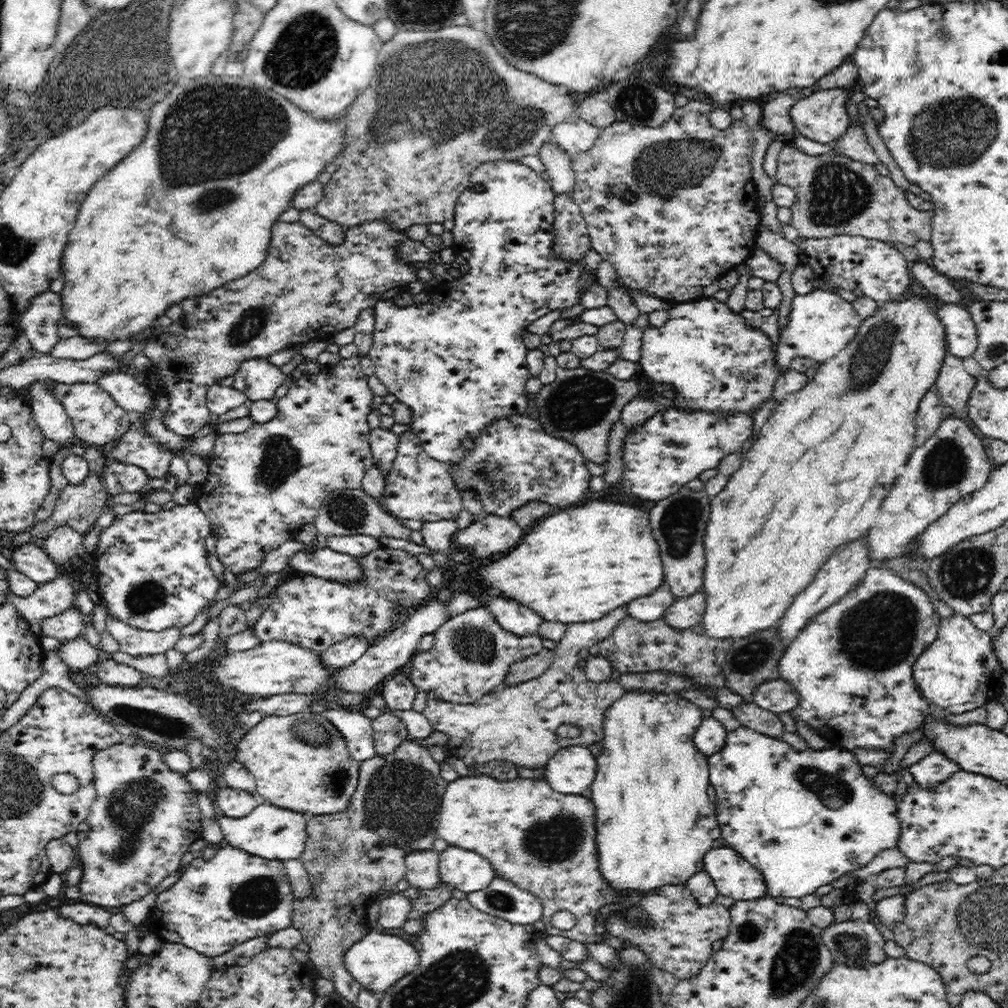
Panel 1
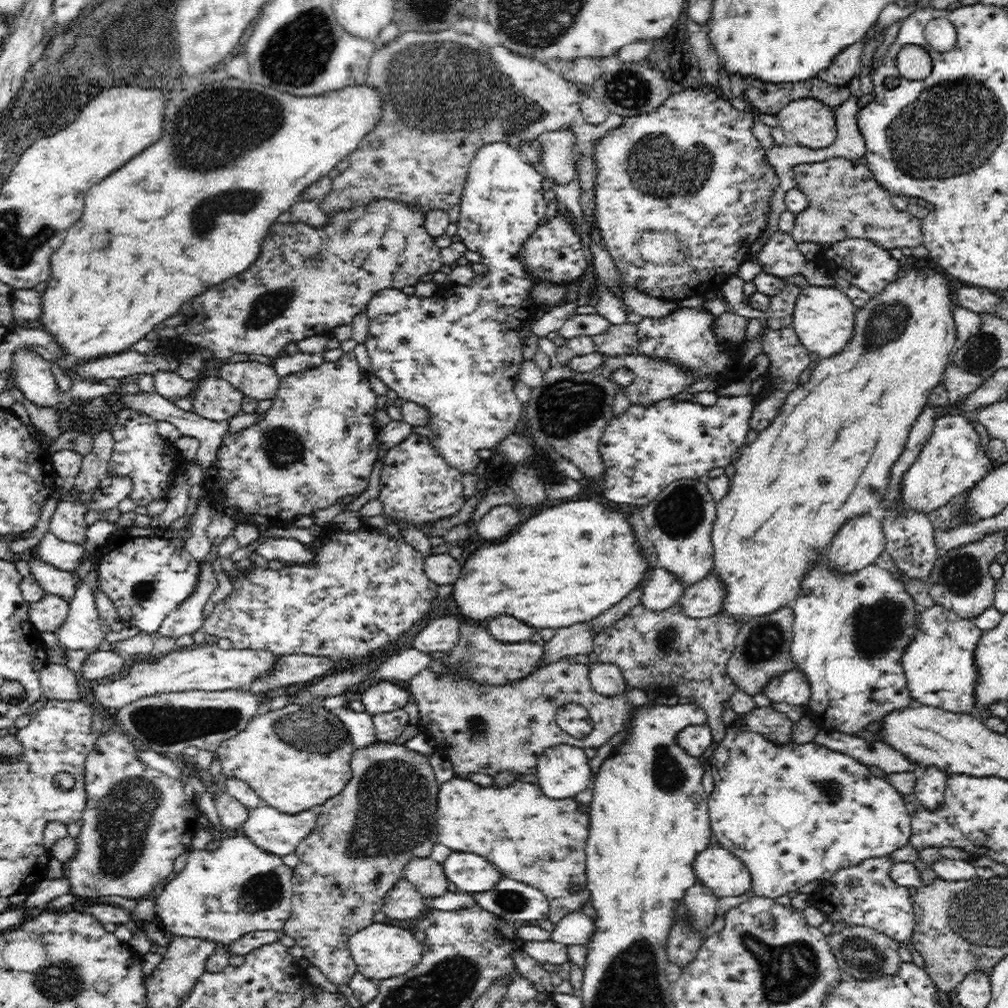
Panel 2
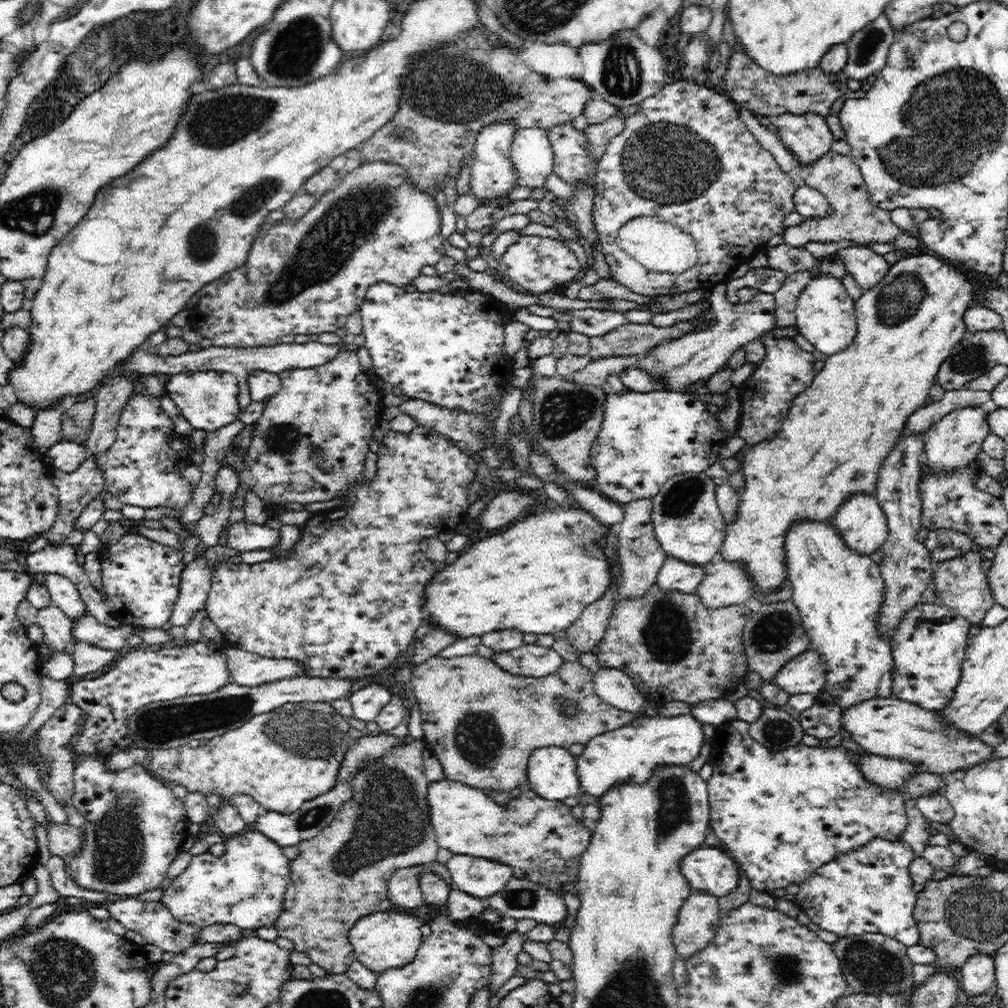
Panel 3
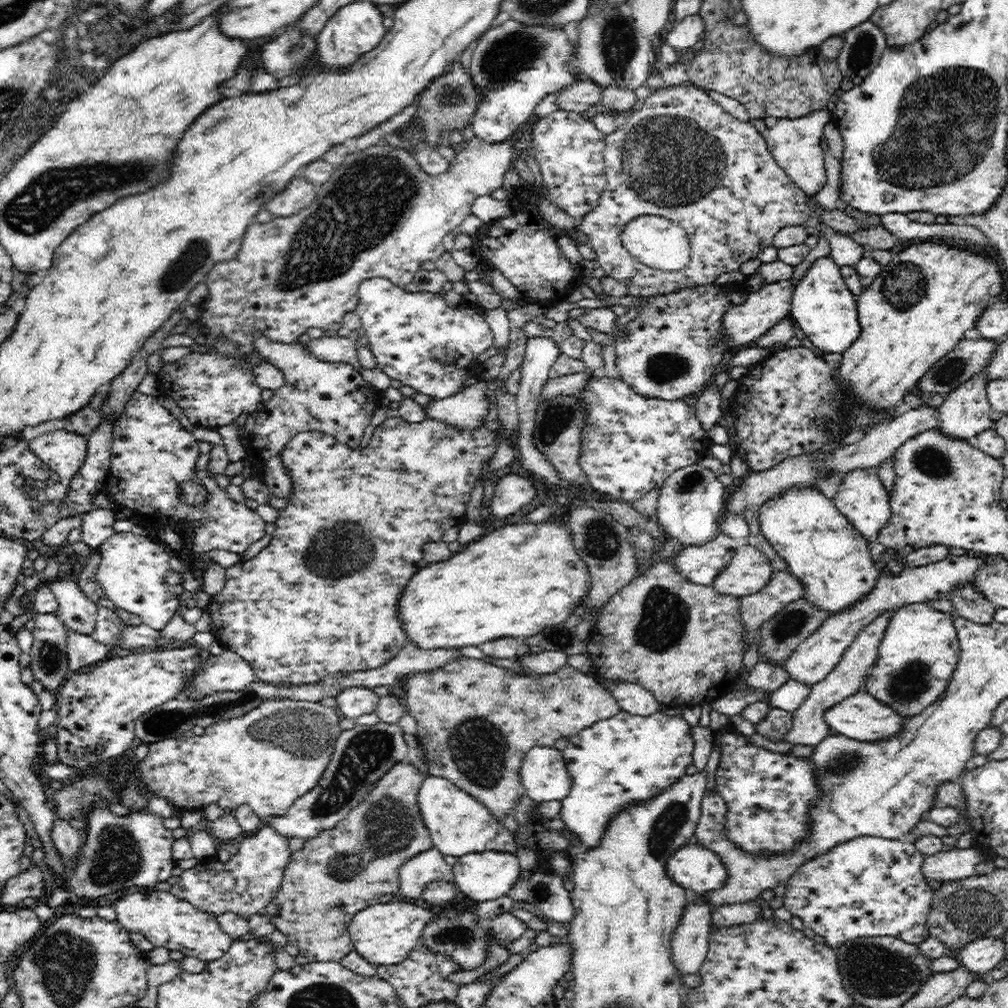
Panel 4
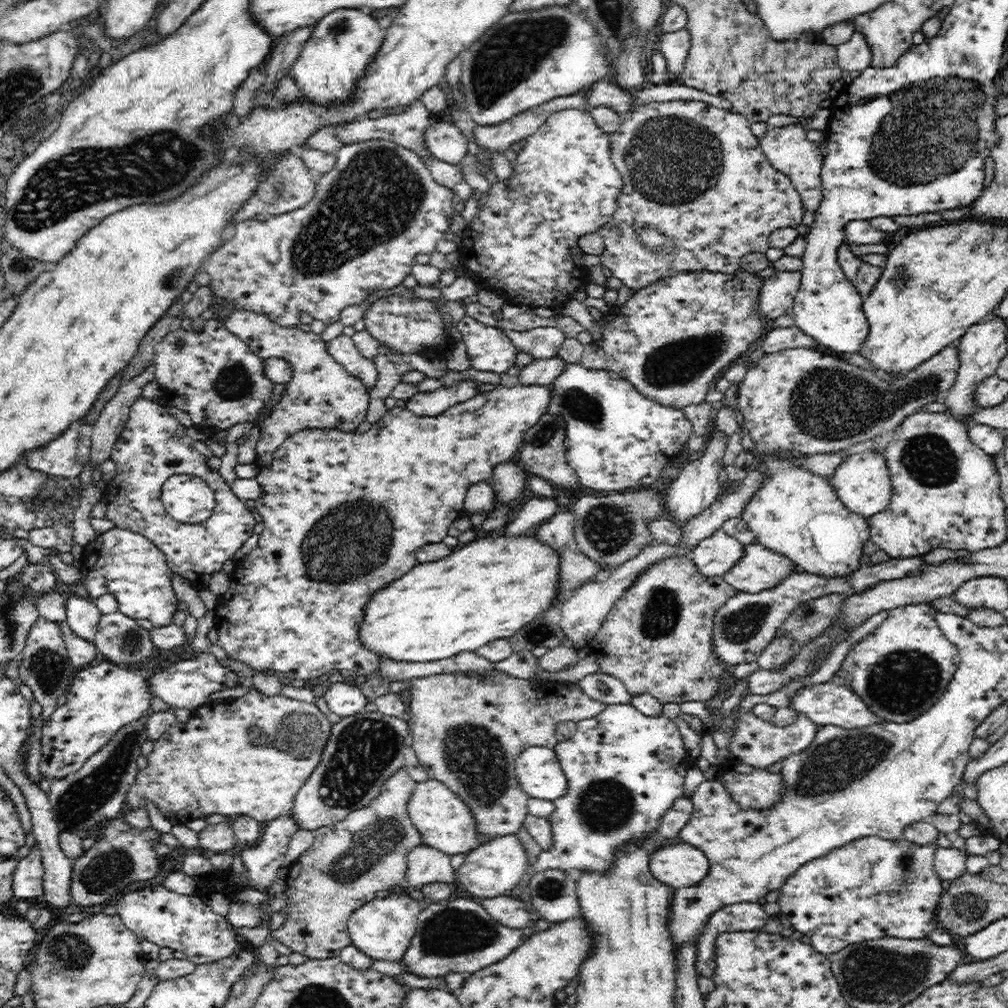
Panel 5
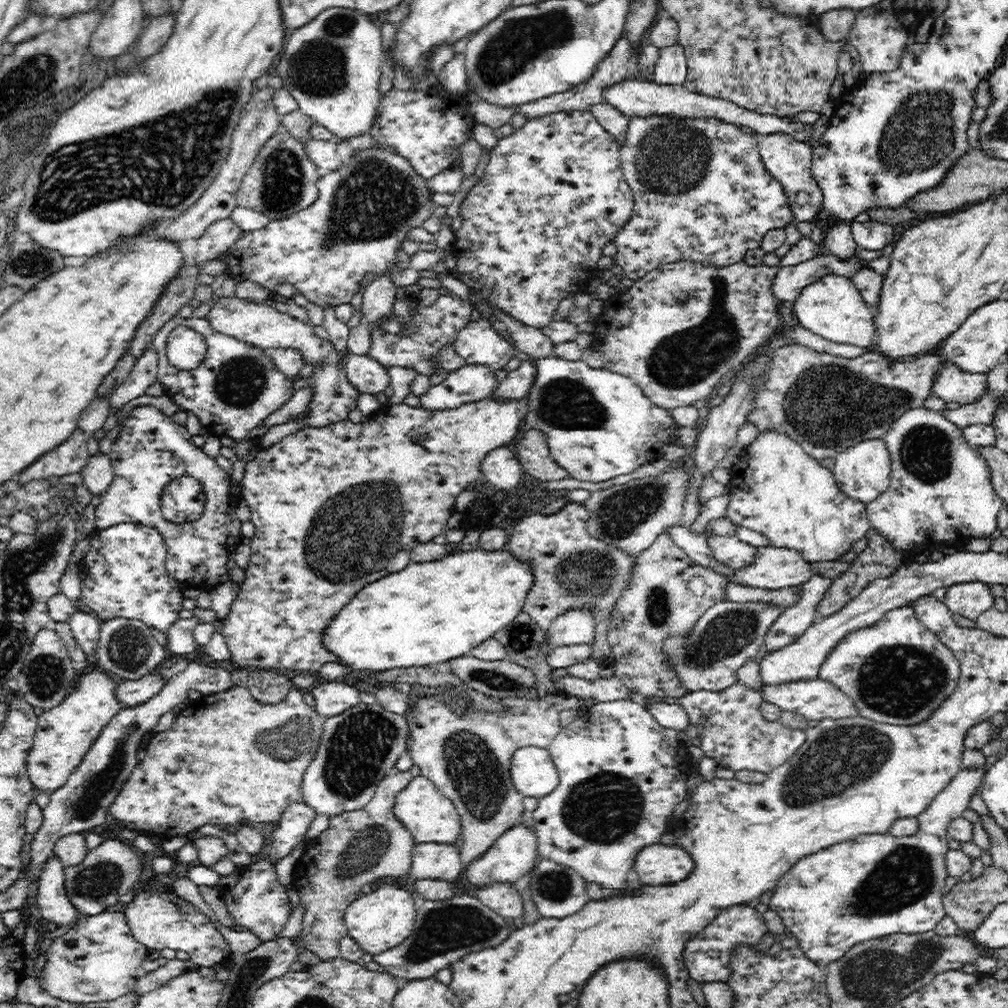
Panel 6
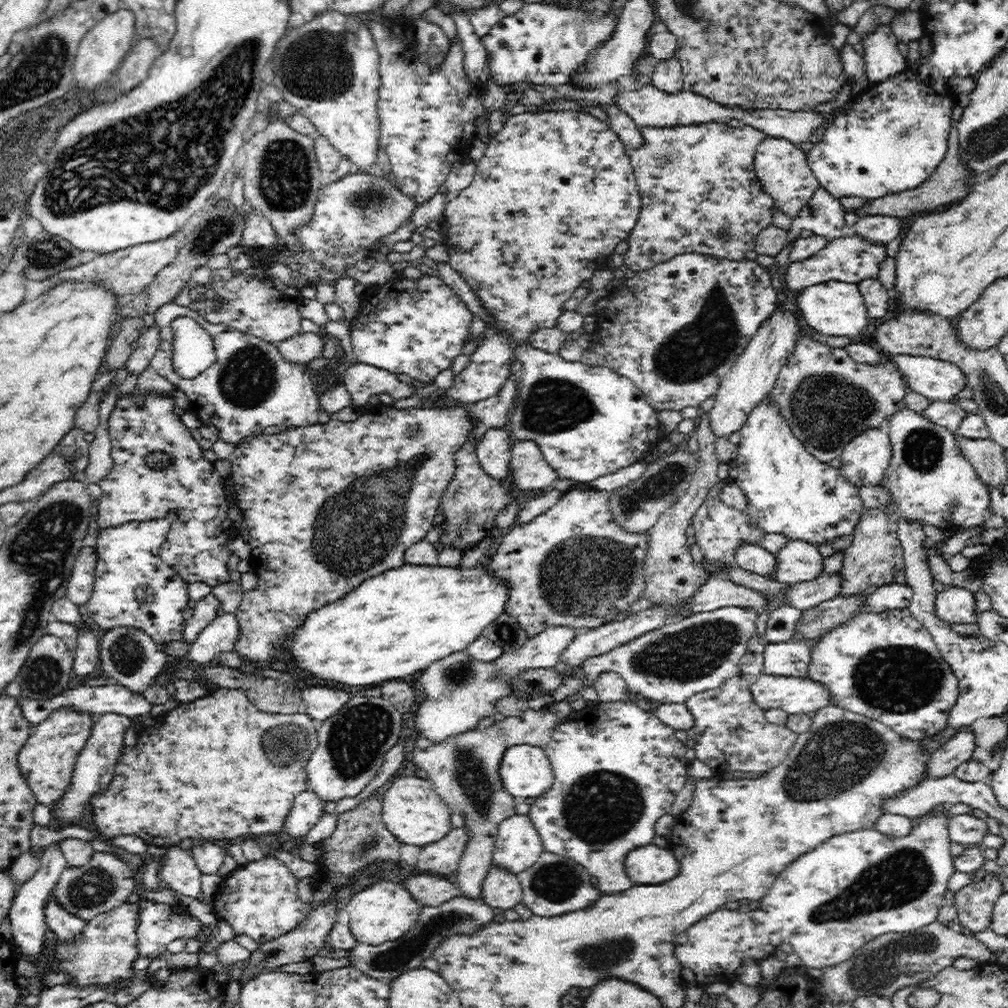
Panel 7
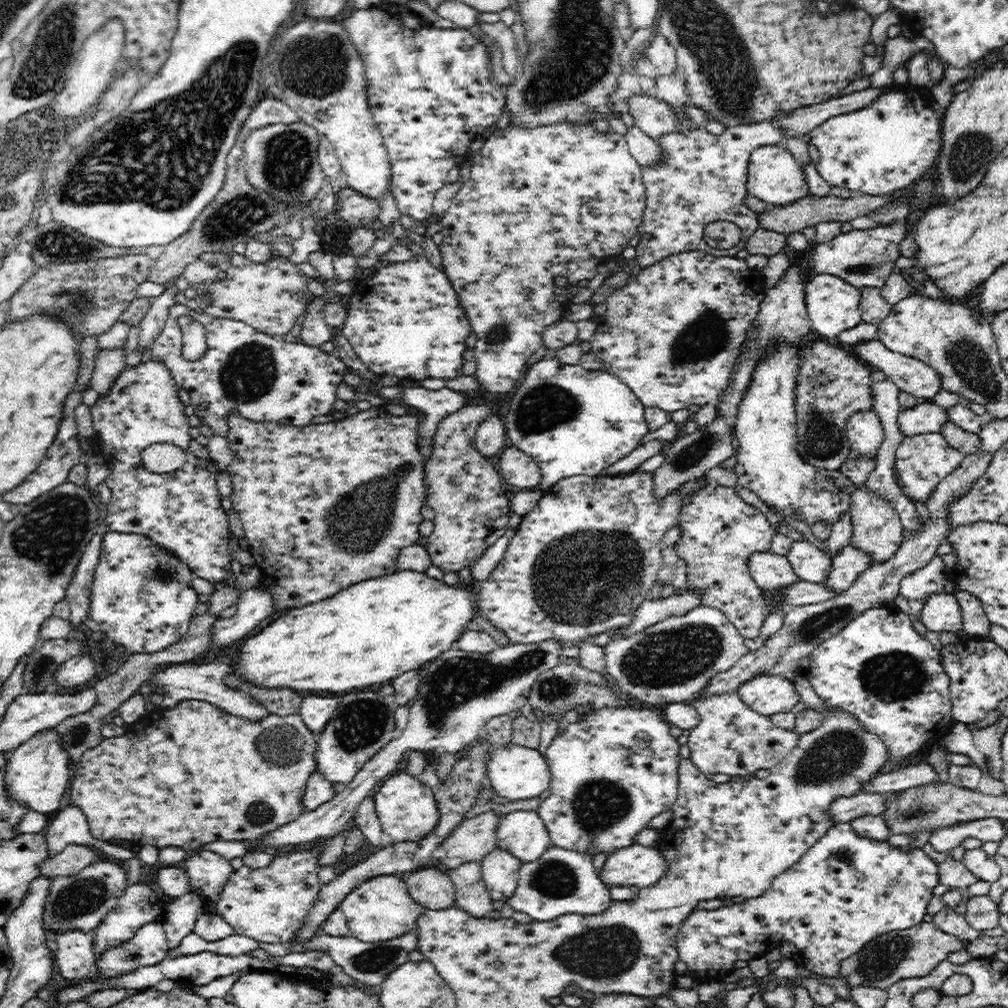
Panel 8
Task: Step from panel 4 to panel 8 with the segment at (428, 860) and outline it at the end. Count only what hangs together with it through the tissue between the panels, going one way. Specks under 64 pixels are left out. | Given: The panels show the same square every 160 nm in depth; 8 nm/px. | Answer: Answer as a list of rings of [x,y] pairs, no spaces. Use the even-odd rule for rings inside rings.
[[[489,810],[473,818],[465,818],[462,824],[456,827],[455,830],[443,840],[442,844],[440,844],[442,848],[446,850],[446,856],[439,860],[439,864],[454,869],[468,861],[482,860],[486,853],[492,852],[497,848],[497,844],[495,843],[497,839],[497,828],[499,820],[502,817],[503,816],[498,815],[493,810]]]

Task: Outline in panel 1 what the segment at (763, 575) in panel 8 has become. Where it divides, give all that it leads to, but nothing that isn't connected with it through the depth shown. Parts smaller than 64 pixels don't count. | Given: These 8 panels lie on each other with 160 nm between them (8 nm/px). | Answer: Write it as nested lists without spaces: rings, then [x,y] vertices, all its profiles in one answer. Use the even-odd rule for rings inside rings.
[[[664,580],[656,588],[654,594],[628,603],[626,605],[627,614],[640,621],[660,620],[661,617],[665,616],[668,607],[674,604],[674,601],[675,595],[671,592],[667,581]]]

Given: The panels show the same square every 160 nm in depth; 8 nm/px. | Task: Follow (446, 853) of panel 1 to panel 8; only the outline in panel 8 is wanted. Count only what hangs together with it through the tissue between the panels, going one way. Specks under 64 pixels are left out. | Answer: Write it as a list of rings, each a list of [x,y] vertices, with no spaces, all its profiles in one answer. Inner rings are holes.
[[[517,810],[504,815],[498,823],[497,848],[507,849],[523,864],[538,860],[551,844],[551,835],[536,811]]]

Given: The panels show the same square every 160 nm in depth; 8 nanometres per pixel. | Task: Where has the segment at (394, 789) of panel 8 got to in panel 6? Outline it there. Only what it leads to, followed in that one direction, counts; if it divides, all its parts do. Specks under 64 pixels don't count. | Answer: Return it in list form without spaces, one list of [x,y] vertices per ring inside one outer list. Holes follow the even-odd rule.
[[[425,776],[412,778],[409,784],[397,794],[392,806],[393,818],[412,835],[414,842],[454,844],[461,834],[460,815],[453,802],[444,797],[438,788]]]

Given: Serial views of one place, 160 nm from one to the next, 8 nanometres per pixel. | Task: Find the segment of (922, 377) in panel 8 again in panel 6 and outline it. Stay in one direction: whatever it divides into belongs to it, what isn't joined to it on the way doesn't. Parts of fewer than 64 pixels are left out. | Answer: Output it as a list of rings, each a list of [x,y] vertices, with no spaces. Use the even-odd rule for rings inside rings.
[[[941,362],[932,380],[932,394],[944,402],[972,404],[980,400],[986,392],[987,374],[964,372],[951,362]]]

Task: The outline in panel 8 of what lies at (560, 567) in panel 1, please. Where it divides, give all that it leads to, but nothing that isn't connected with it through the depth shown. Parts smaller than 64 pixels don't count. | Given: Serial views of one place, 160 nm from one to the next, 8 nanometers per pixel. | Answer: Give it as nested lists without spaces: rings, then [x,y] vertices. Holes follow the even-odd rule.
[[[412,570],[396,571],[391,575],[386,575],[378,579],[368,579],[362,583],[356,583],[346,587],[344,590],[337,592],[334,596],[316,601],[314,604],[306,604],[302,608],[292,608],[283,613],[282,618],[274,620],[270,626],[266,626],[260,634],[244,638],[242,648],[238,650],[238,664],[234,664],[236,672],[246,678],[249,684],[255,684],[259,688],[292,688],[292,690],[304,690],[304,692],[350,692],[350,690],[364,690],[364,686],[374,686],[374,684],[382,684],[386,680],[392,680],[396,676],[401,676],[410,670],[421,668],[429,661],[439,658],[444,652],[452,649],[456,640],[462,636],[462,632],[466,630],[466,624],[474,618],[474,587],[466,587],[462,585],[448,585],[430,576],[424,572],[416,572]]]

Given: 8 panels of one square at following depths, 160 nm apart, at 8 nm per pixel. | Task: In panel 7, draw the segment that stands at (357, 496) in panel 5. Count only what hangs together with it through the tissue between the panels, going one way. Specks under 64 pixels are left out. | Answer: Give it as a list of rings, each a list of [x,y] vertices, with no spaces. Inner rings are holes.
[[[384,404],[365,407],[359,412],[359,417],[351,422],[338,419],[329,419],[326,422],[316,422],[314,425],[304,427],[287,427],[281,433],[261,435],[254,433],[242,437],[237,442],[237,448],[229,457],[231,462],[231,477],[235,485],[236,505],[240,508],[245,526],[249,531],[249,545],[252,551],[251,568],[260,577],[258,586],[252,592],[245,592],[241,605],[235,612],[240,625],[240,636],[236,641],[236,654],[252,662],[282,661],[279,647],[284,644],[285,638],[293,632],[298,623],[321,605],[328,604],[345,593],[352,592],[364,580],[378,576],[393,568],[404,566],[404,552],[413,544],[423,541],[426,534],[433,529],[434,516],[438,513],[441,493],[453,476],[453,454],[466,442],[465,438],[471,431],[471,424],[467,422],[468,405],[448,404],[446,407],[424,408],[410,407],[398,409]]]

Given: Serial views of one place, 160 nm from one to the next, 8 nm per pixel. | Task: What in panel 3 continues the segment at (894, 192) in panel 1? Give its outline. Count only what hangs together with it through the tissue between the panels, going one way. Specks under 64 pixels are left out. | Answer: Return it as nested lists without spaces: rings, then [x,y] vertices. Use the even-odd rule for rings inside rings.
[[[830,150],[822,158],[815,160],[811,167],[799,167],[795,176],[801,184],[814,188],[826,198],[832,207],[832,214],[826,217],[805,218],[798,226],[790,226],[784,231],[784,244],[795,248],[804,247],[809,242],[836,243],[844,240],[854,241],[858,245],[891,244],[901,234],[909,236],[892,222],[890,211],[870,204],[865,181],[850,155],[842,155]]]

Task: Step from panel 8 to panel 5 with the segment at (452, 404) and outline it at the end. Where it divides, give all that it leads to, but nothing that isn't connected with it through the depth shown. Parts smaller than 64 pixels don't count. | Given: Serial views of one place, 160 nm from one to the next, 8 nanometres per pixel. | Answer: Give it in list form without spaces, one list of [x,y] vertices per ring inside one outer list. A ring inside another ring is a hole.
[[[339,335],[327,342],[328,352],[335,357],[344,368],[359,378],[366,388],[374,388],[379,377],[375,362],[373,359],[366,358],[353,343],[353,340],[347,335]]]

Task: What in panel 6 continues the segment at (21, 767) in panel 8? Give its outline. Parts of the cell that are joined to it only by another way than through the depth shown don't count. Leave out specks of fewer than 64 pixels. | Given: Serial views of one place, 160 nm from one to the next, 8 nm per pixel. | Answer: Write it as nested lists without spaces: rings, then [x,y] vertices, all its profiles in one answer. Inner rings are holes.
[[[103,672],[82,673],[75,682],[76,692],[56,706],[38,716],[37,728],[32,744],[25,757],[28,776],[36,792],[50,796],[61,788],[82,762],[90,746],[102,732],[108,722],[124,707],[120,707],[113,698],[114,689],[120,684],[116,677]]]

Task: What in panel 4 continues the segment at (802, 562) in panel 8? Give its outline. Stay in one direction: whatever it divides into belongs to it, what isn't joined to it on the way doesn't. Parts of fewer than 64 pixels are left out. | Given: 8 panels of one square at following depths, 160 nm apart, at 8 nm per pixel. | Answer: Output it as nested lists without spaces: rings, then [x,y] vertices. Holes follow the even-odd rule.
[[[743,545],[736,549],[731,562],[713,584],[724,596],[748,596],[764,588],[774,572],[764,553],[751,545]]]

